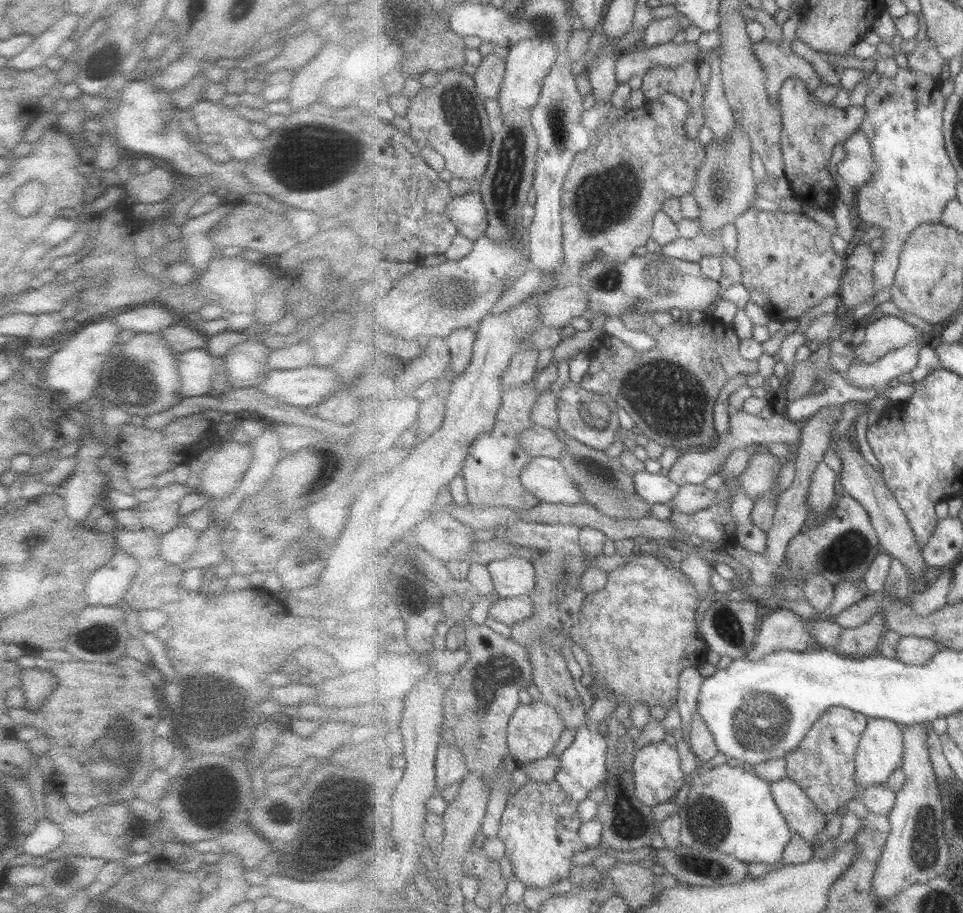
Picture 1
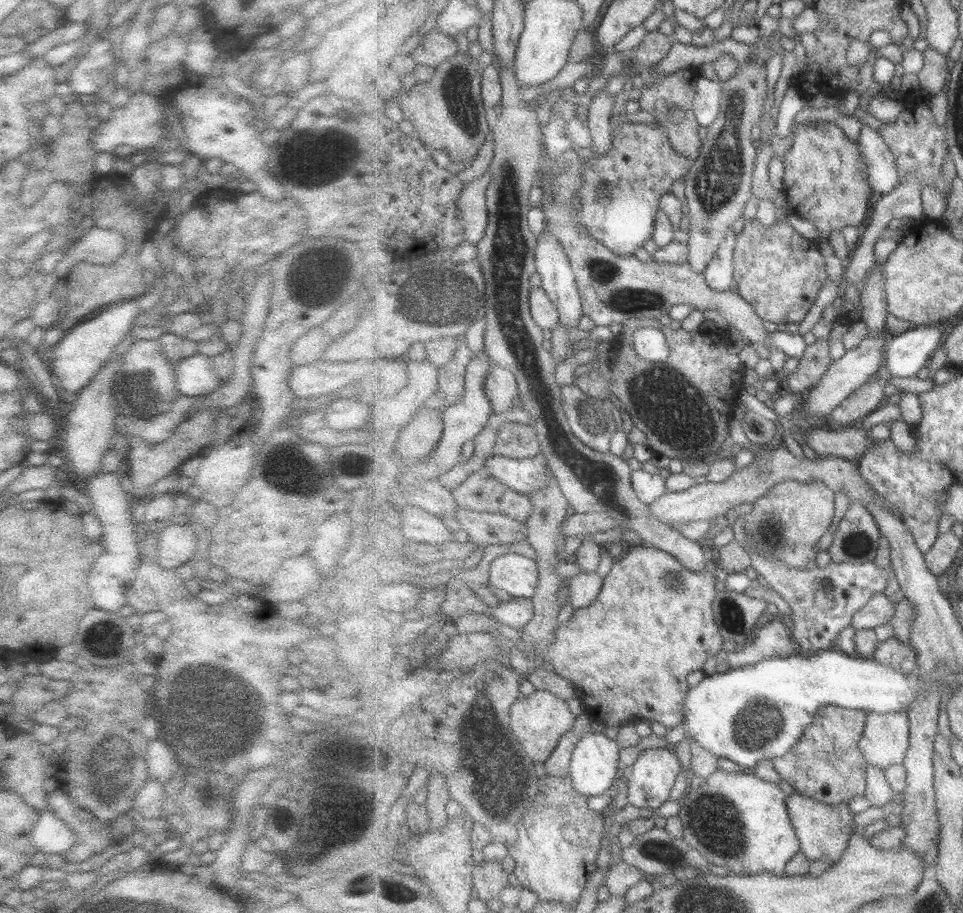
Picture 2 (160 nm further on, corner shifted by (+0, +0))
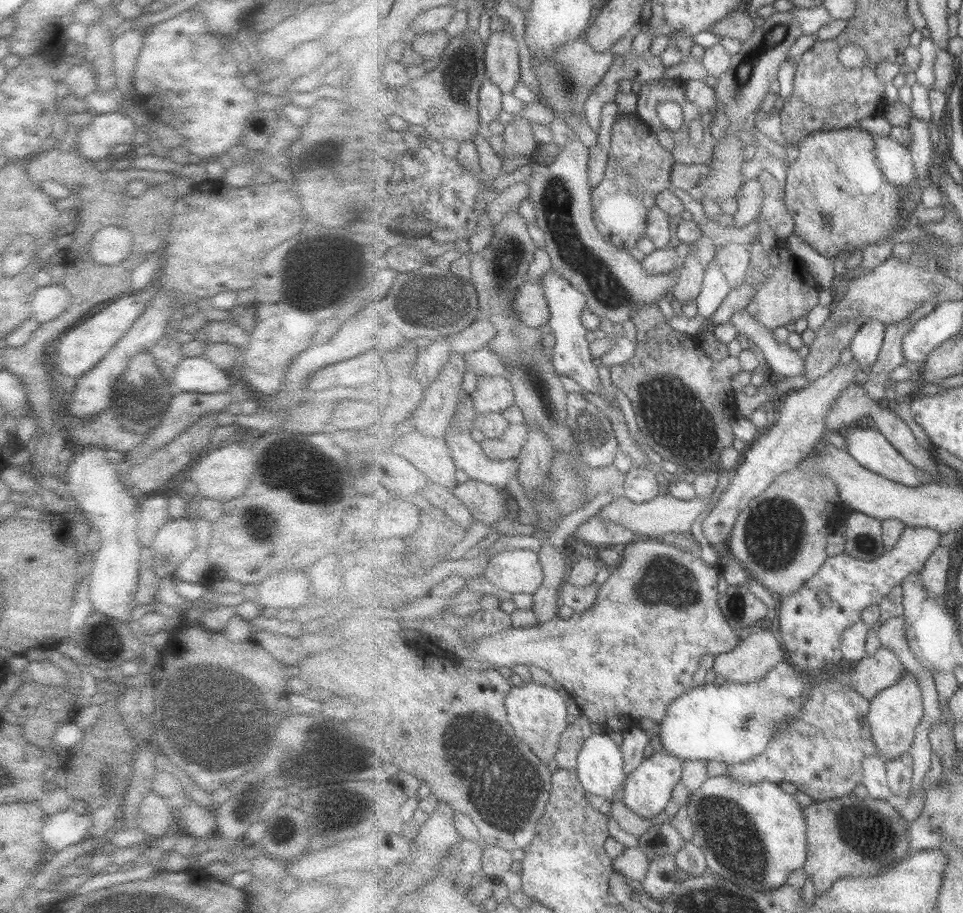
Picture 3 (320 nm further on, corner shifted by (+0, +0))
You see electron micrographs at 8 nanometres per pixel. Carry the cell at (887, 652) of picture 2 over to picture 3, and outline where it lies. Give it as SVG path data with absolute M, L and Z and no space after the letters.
M881 647L874 655L865 655L850 665L850 686L869 701L879 692L895 686L905 674L905 665L889 650Z

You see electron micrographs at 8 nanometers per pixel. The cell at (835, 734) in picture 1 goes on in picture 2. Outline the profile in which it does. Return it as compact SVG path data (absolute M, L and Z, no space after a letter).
M827 705L817 712L803 738L784 756L770 759L774 770L785 782L793 786L796 792L830 805L848 803L853 796L863 795L867 788L867 759L860 749L860 740L866 727L869 713L864 710L846 709Z

